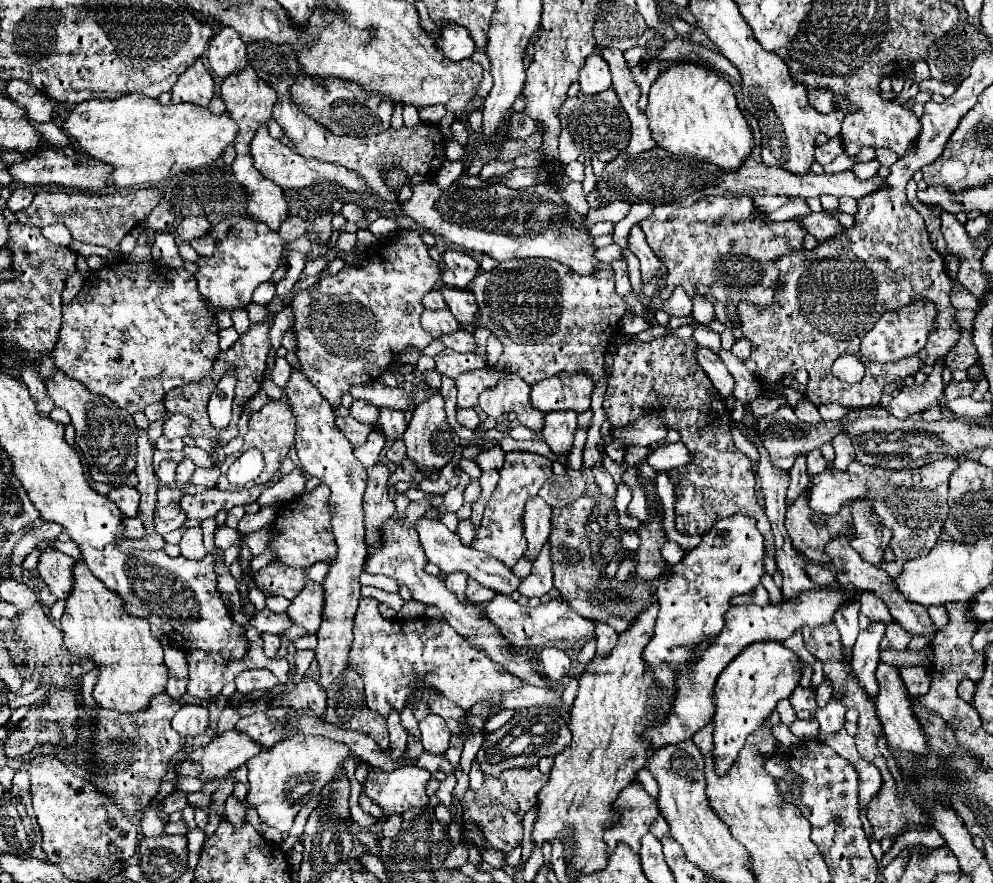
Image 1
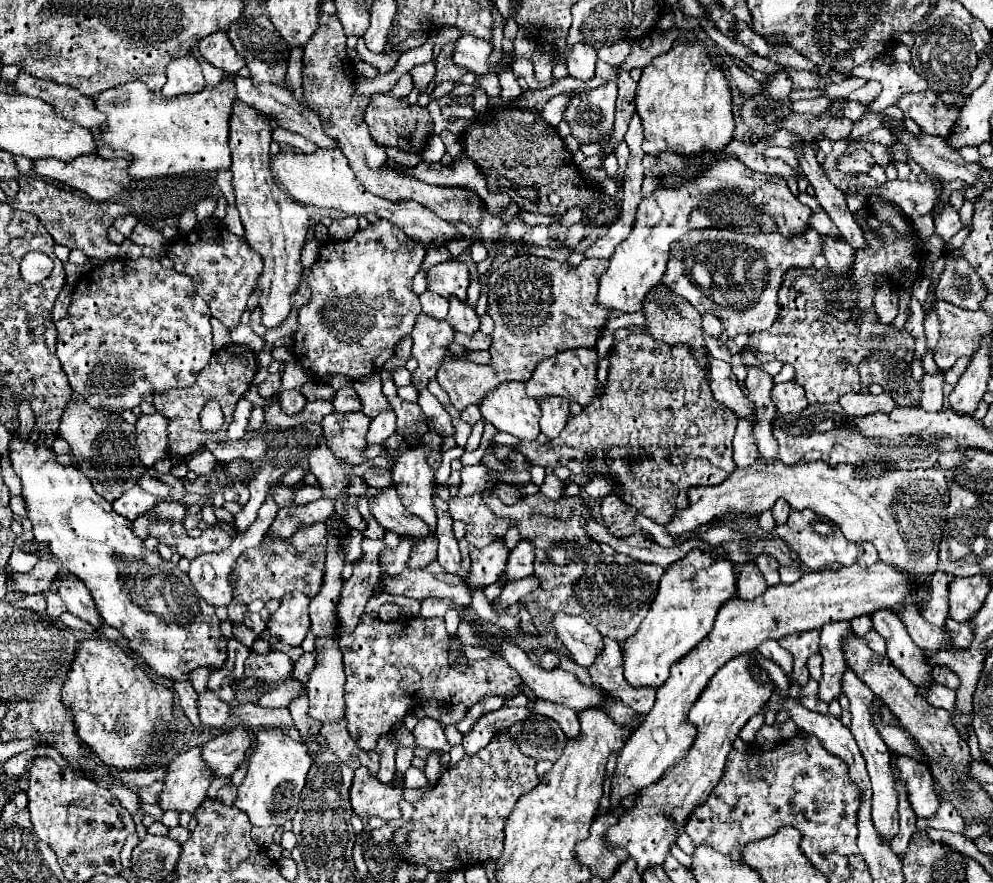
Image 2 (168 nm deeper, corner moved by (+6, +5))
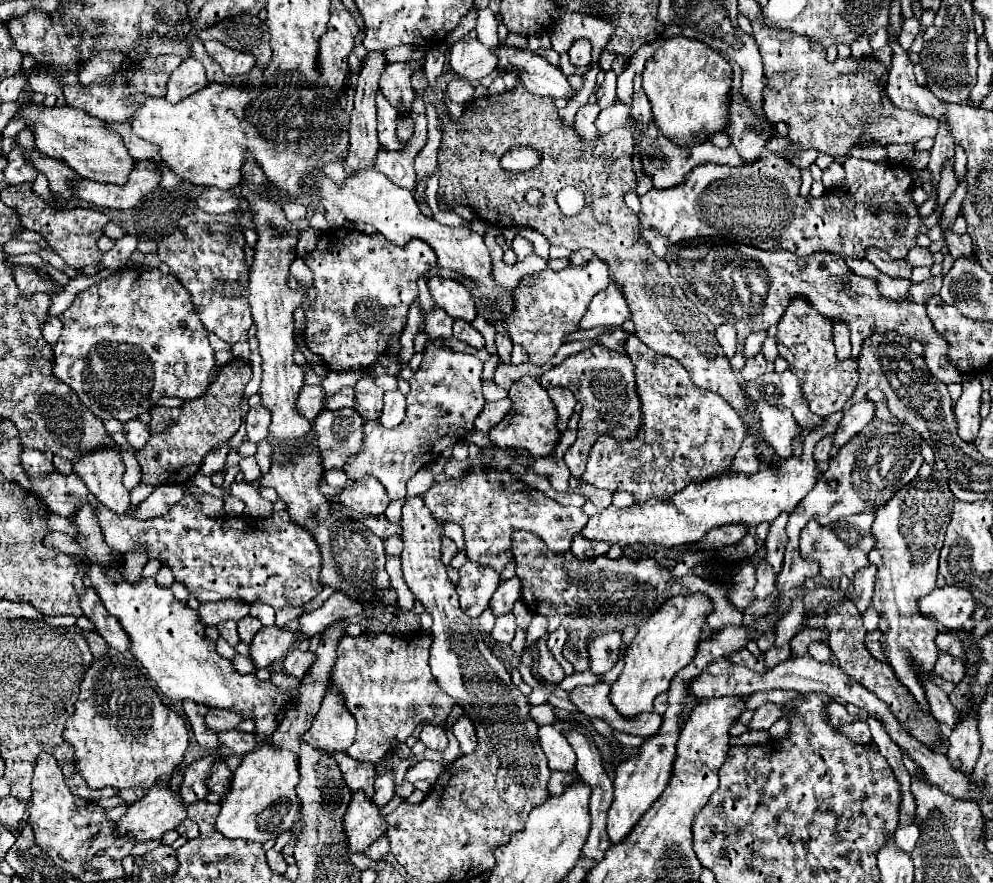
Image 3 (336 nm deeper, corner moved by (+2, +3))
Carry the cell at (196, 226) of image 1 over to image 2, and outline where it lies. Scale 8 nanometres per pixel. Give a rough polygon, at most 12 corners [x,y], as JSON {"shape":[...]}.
{"shape":[[211,197],[195,207],[197,219],[211,217],[217,201]]}

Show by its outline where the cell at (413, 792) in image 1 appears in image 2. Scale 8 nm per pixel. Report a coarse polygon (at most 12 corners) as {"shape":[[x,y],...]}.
{"shape":[[355,771],[351,807],[361,819],[401,819],[403,787]]}

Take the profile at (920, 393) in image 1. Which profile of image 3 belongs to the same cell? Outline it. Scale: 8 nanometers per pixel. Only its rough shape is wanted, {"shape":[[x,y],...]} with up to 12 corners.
{"shape":[[869,399],[845,411],[833,445],[841,447],[875,419]]}

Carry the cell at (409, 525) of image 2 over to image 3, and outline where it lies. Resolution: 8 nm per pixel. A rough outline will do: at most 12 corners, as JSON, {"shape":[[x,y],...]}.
{"shape":[[373,477],[345,487],[331,501],[367,515],[391,503]]}

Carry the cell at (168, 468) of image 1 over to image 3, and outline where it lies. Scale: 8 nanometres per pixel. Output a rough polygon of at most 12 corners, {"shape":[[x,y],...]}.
{"shape":[[131,419],[123,429],[129,445],[143,449],[149,441],[149,425]]}

